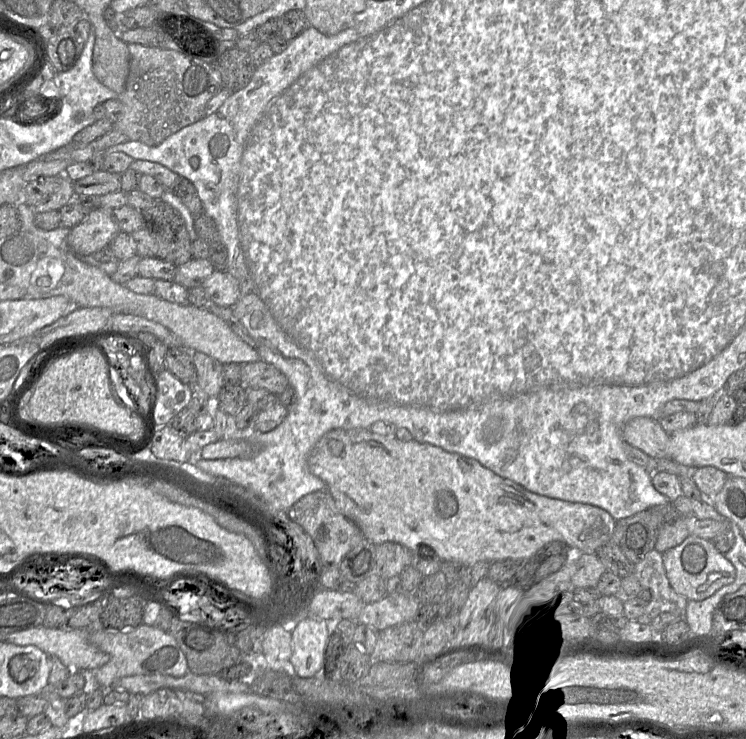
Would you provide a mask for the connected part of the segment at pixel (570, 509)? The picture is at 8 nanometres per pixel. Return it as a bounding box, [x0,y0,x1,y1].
[308,429,616,566]

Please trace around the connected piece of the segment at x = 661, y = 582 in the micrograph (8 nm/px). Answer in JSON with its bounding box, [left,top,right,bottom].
[632,549,688,624]

